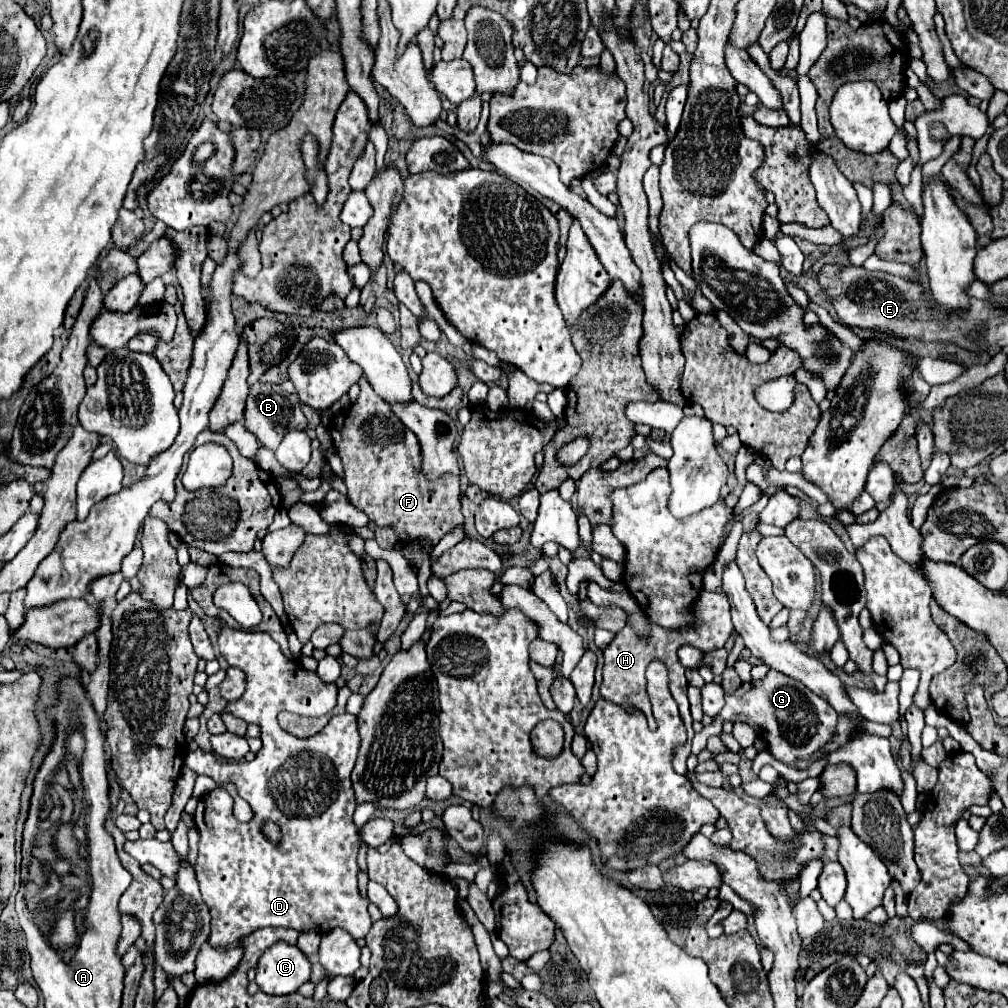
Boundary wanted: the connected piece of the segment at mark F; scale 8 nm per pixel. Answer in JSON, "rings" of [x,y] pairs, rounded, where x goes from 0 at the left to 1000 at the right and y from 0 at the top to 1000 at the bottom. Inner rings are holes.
{"rings":[[[361,374],[357,376],[357,386],[355,396],[343,408],[331,412],[325,422],[333,449],[341,461],[345,493],[349,501],[361,507],[375,523],[391,523],[397,539],[409,539],[417,547],[423,547],[419,539],[421,533],[433,541],[444,527],[460,519],[454,473],[442,471],[431,479],[423,479],[421,471],[417,471],[417,441],[413,432],[391,414],[387,402],[371,390]]]}

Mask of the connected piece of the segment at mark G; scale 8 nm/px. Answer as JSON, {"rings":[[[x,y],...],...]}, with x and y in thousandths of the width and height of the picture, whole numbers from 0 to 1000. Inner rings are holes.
{"rings":[[[764,664],[760,674],[736,678],[730,688],[720,689],[720,699],[708,711],[708,717],[698,719],[698,723],[690,727],[687,735],[687,747],[694,749],[694,745],[700,741],[702,731],[716,725],[716,715],[738,715],[746,719],[754,731],[758,731],[758,735],[764,739],[764,747],[772,755],[786,761],[790,753],[806,749],[827,729],[829,711],[831,709],[827,701],[819,693],[790,678],[790,674],[782,674],[780,670],[774,670],[774,666]]]}

